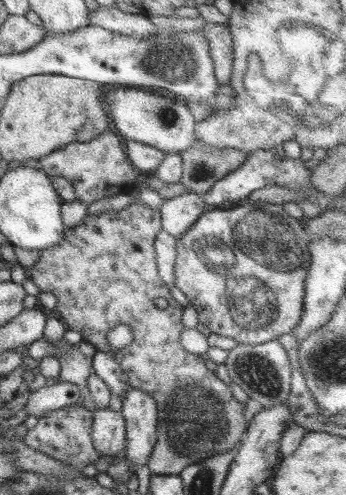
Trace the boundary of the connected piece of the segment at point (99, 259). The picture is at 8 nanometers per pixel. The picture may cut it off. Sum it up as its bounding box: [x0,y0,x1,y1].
[28,200,248,475]

